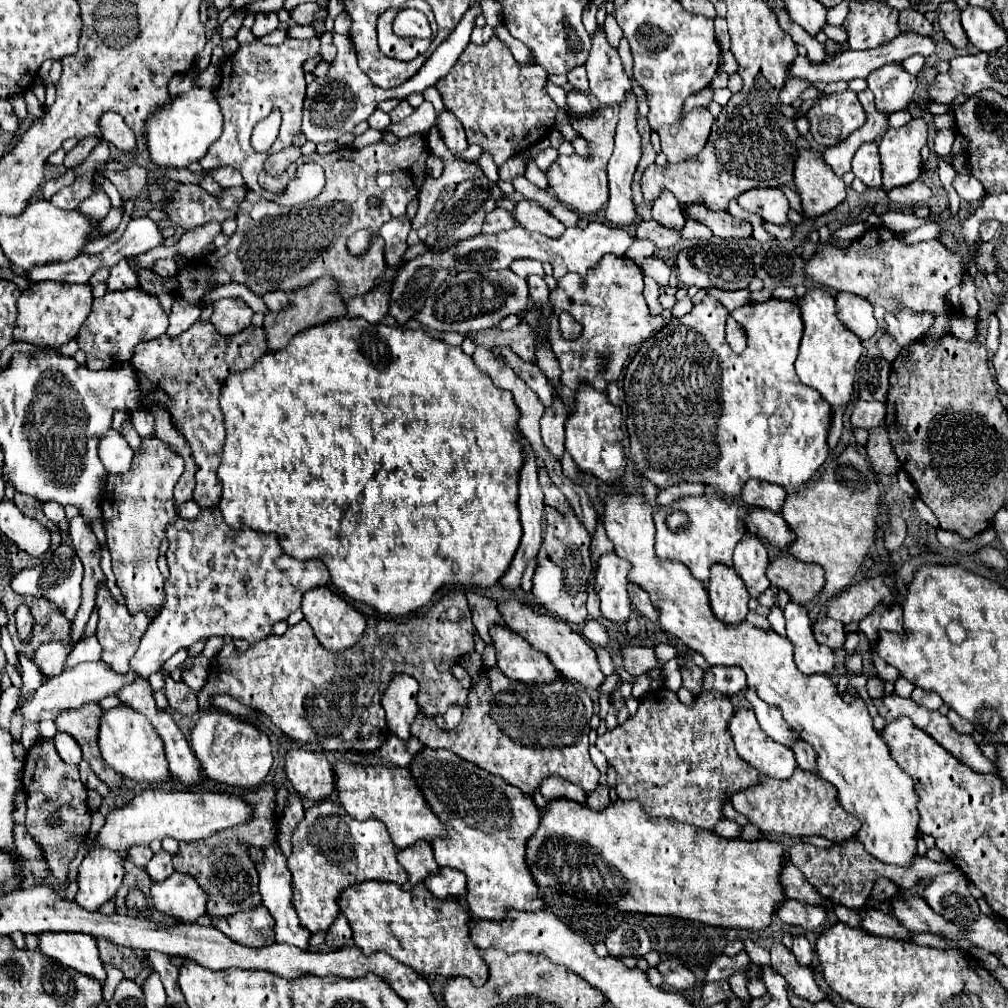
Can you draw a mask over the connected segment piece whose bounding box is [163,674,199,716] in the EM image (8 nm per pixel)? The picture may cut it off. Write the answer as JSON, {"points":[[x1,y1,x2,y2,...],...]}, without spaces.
{"points":[[169,674,163,676,163,678,165,678,163,692,165,692,167,700,169,700,169,706,173,710,181,712,181,714,187,714,187,716,195,714,199,710,199,706,197,706,197,694,185,682,175,682]]}

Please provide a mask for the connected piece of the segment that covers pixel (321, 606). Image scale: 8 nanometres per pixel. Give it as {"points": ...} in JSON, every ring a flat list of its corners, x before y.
{"points":[[321,586,321,588,311,588,303,594,303,606,301,606,305,620,311,624,317,640,321,642,321,646,325,650,331,652,341,652,351,648,363,634,365,630,365,618,361,612,357,612,351,604,347,604,341,596,333,594,329,588]]}

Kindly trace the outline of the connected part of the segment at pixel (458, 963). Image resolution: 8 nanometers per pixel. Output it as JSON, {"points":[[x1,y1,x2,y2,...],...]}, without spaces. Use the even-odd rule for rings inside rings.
{"points":[[363,882,341,894,339,908,351,924,355,944,365,954,387,952,421,976,465,976,475,986,483,986,489,978,479,948,471,944,469,908,455,898,435,898,423,882,409,890,391,882]]}

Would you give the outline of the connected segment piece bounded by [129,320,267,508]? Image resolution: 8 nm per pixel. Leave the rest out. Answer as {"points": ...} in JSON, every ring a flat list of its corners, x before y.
{"points":[[197,320,187,332,177,338,167,338,167,334,139,344,129,364,139,378,141,406,151,410,155,404,163,406,173,426,185,436,193,450,197,464,197,484,193,490,193,500,201,508,215,508,221,500,221,488,217,480,217,466,221,462,225,426,223,412,219,408,219,394,229,374,243,372,251,368,263,354,267,354,267,344,263,328,249,326,239,336,223,340,209,322]]}

